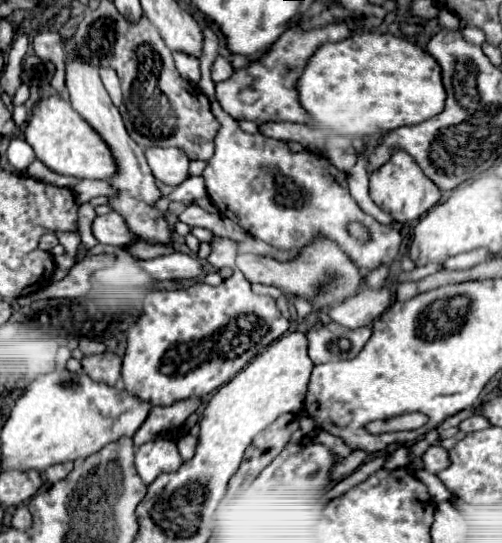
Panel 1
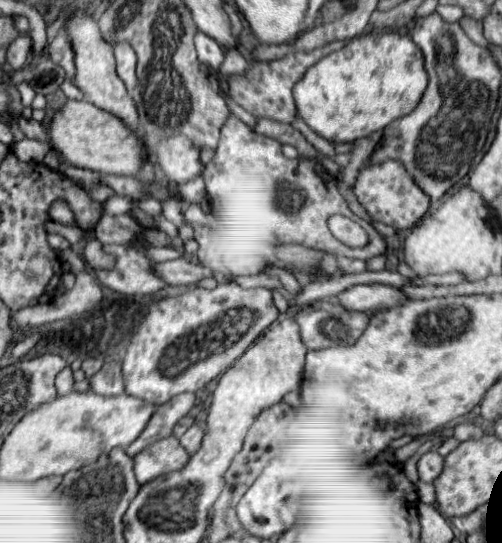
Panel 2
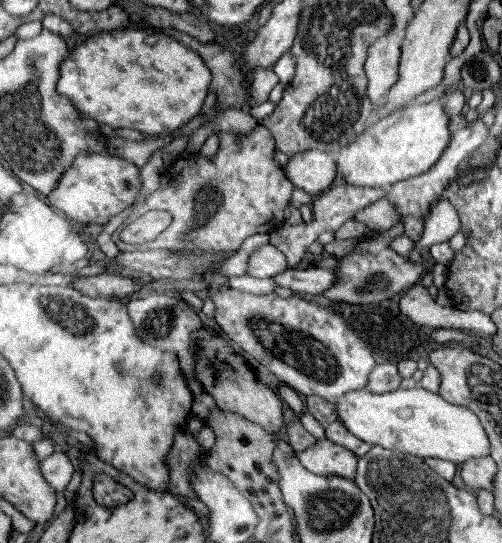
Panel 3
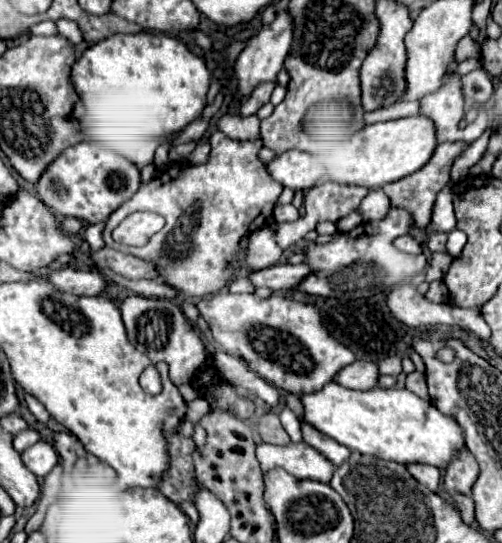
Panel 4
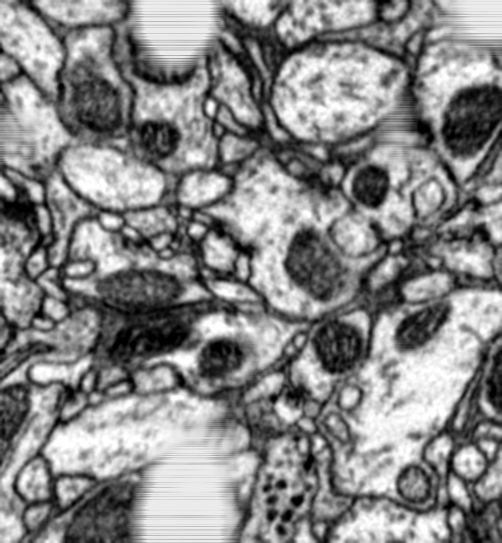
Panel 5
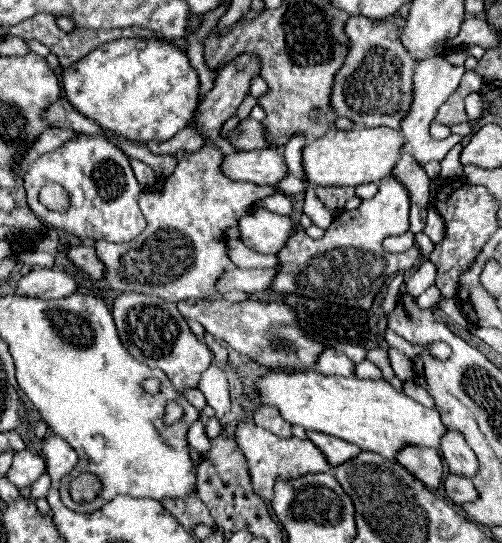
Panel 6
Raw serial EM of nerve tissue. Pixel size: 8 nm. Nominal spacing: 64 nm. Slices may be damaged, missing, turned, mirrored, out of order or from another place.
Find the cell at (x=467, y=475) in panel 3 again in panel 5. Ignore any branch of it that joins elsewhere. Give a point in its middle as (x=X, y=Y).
(x=32, y=484)

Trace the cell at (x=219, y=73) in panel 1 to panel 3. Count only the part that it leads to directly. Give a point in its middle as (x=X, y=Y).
(x=263, y=79)

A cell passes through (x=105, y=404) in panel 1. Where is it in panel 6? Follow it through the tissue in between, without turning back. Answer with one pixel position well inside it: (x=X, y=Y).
(x=374, y=416)

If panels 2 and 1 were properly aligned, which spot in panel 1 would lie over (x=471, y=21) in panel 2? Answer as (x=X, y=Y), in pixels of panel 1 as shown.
(x=492, y=50)

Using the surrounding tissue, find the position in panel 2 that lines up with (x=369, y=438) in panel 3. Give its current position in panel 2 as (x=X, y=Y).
(x=127, y=442)

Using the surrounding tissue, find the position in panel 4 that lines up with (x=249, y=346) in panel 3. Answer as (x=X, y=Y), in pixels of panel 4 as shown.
(x=236, y=349)

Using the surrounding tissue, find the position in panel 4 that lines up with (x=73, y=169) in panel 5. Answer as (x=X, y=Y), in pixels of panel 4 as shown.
(x=411, y=146)

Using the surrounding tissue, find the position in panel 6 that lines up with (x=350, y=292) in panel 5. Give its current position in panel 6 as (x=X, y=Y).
(x=133, y=279)

